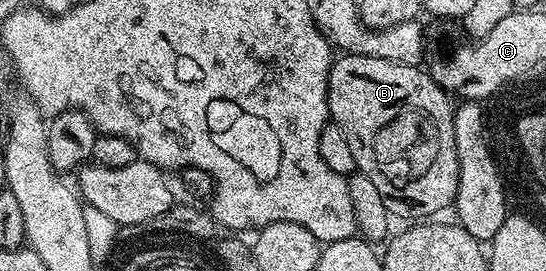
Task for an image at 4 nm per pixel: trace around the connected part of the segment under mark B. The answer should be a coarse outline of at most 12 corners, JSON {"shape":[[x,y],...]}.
{"shape":[[344,53],[328,116],[389,214],[458,191],[453,98],[420,65]]}

